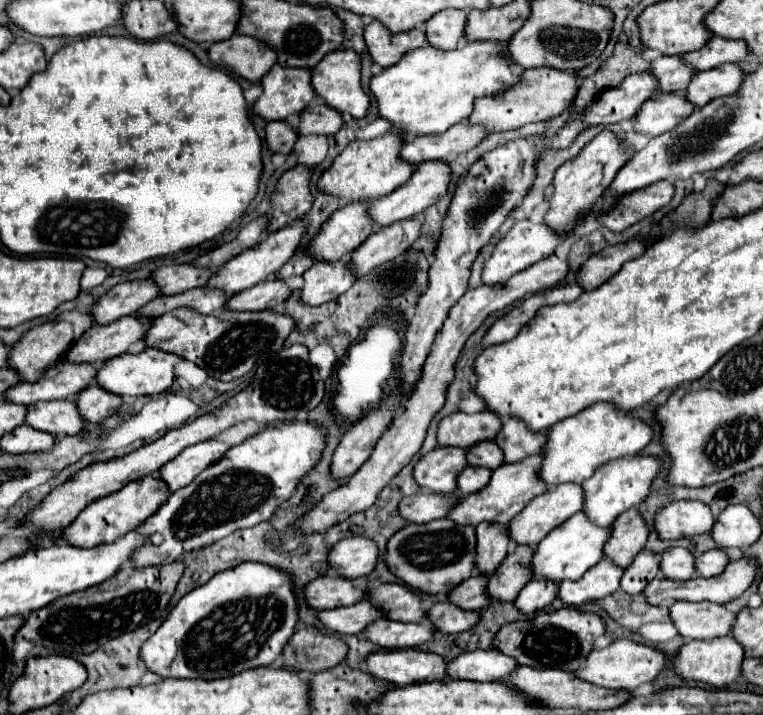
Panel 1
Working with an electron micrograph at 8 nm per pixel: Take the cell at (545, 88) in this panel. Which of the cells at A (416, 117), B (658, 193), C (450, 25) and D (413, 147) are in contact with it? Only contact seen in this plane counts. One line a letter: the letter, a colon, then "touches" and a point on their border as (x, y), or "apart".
A: touches (496, 93)
B: apart
C: apart
D: touches (480, 123)

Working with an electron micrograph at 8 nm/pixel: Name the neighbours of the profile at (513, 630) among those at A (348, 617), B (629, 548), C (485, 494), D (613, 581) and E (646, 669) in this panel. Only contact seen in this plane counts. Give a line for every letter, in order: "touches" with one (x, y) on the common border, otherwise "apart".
A: apart
B: apart
C: apart
D: touches (573, 607)
E: touches (583, 662)

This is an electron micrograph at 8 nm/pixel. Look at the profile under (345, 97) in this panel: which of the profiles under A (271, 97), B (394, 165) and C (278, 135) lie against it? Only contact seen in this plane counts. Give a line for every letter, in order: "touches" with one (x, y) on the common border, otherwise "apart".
A: touches (312, 85)
B: apart
C: apart

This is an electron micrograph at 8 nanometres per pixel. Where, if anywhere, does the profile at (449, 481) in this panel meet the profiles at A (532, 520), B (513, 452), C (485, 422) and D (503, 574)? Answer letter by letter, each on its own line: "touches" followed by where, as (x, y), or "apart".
A: apart
B: apart
C: touches (451, 446)
D: apart

